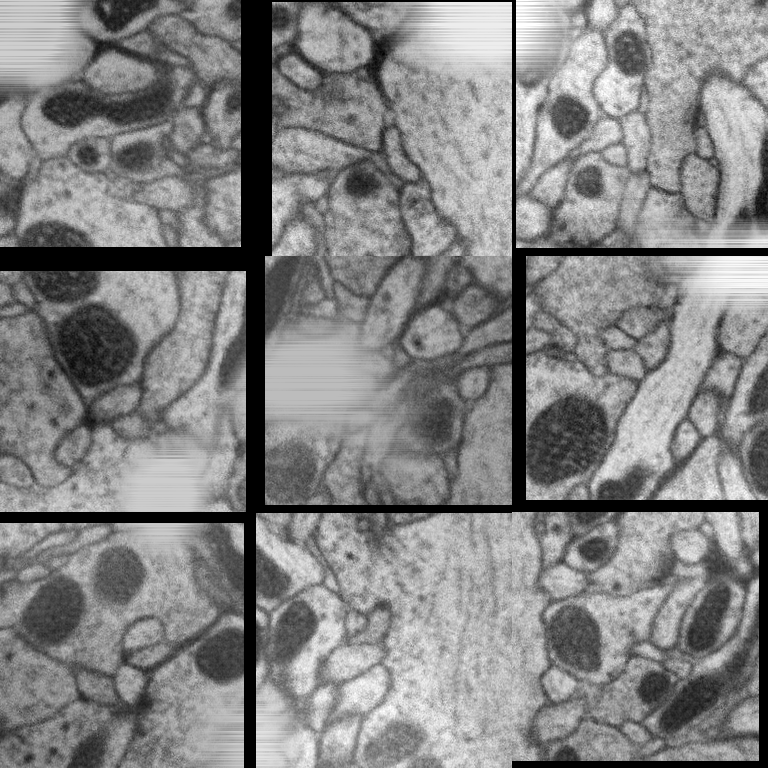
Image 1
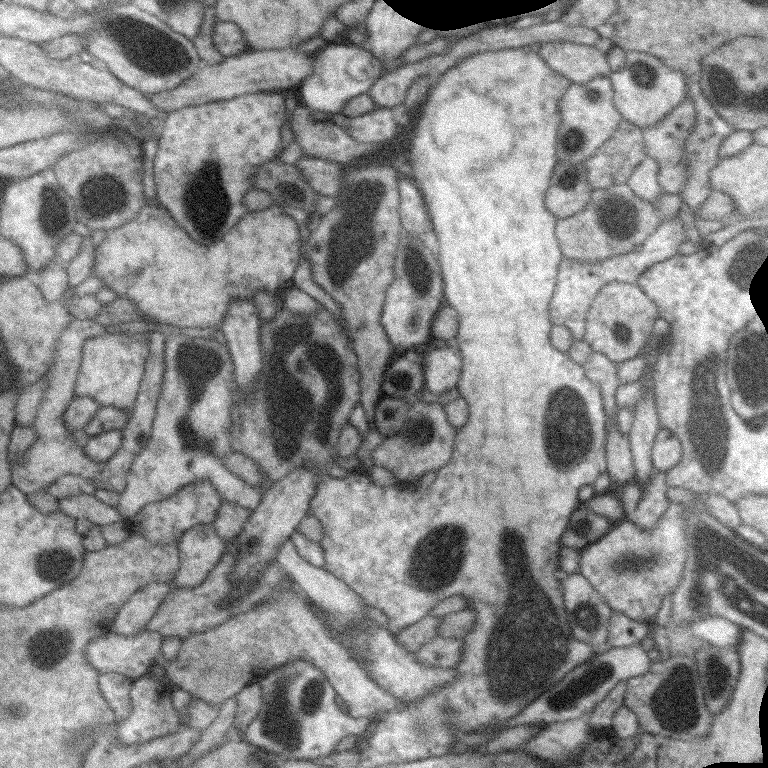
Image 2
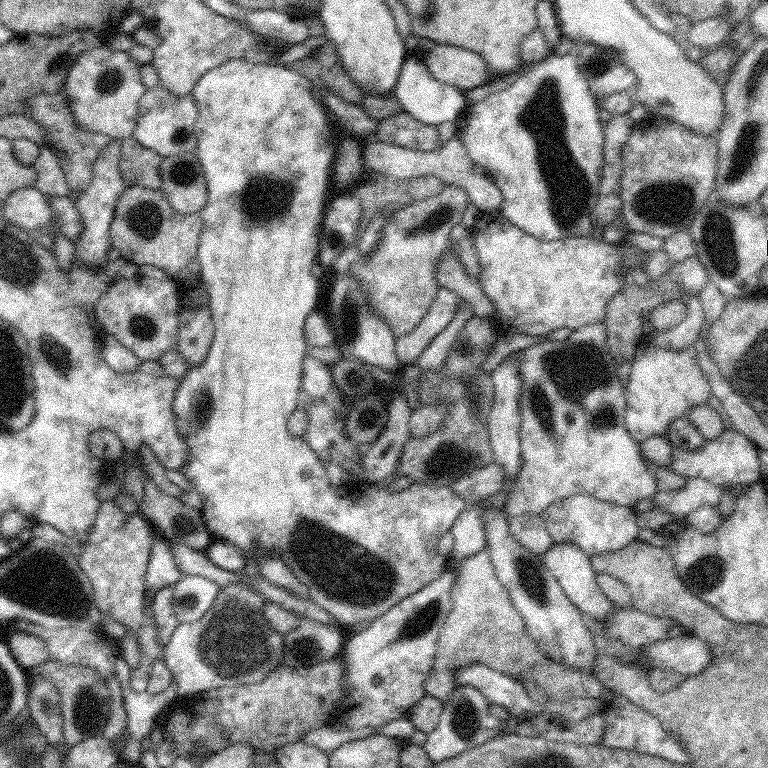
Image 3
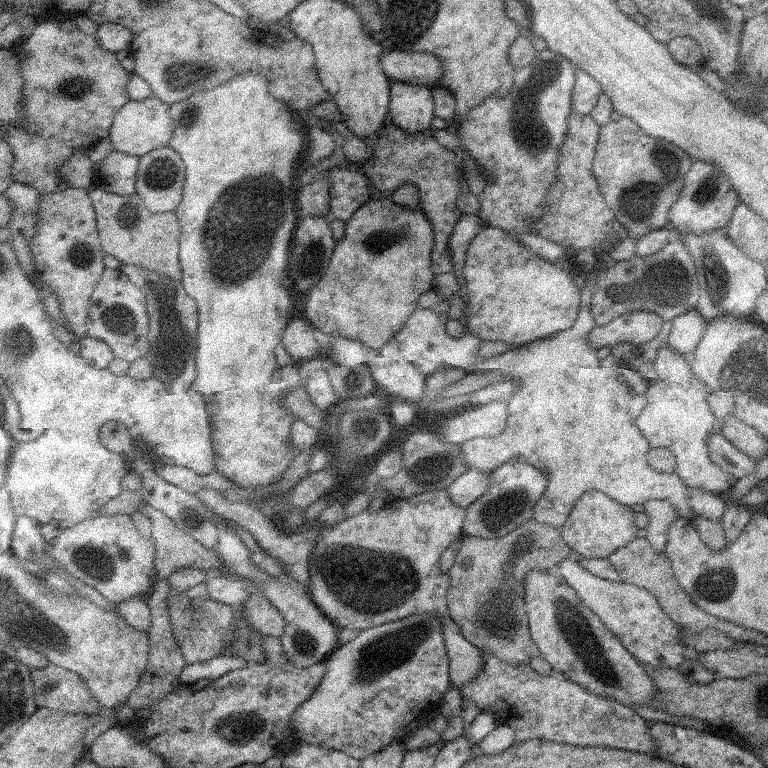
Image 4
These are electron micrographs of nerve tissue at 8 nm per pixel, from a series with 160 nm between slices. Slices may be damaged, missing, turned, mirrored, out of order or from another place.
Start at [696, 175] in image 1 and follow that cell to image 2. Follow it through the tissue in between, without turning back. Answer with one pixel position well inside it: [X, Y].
[750, 179]

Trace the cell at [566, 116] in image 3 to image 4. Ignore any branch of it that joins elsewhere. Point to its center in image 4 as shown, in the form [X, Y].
[517, 139]

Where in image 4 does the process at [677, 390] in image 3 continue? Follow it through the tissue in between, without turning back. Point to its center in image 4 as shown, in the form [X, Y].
[677, 416]

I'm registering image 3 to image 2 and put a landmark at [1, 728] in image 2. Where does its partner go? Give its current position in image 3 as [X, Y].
[766, 728]

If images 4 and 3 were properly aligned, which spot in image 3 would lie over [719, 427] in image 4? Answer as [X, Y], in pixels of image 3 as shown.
[705, 428]

